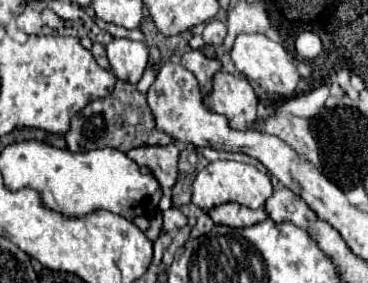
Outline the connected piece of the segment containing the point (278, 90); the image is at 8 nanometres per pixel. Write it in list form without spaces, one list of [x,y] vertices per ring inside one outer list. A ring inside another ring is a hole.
[[[251,33],[251,35],[239,35],[233,43],[231,49],[231,59],[235,67],[251,81],[257,83],[261,89],[265,89],[267,95],[279,97],[279,99],[291,99],[297,95],[297,85],[301,81],[301,75],[293,63],[293,57],[285,51],[283,45],[271,41],[269,37],[261,33]]]

